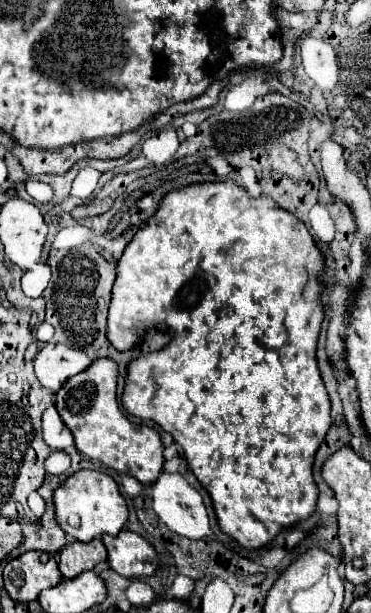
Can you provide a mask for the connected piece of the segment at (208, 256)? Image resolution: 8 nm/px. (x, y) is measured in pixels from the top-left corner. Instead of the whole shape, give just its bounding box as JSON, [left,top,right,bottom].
[107,181,331,551]

